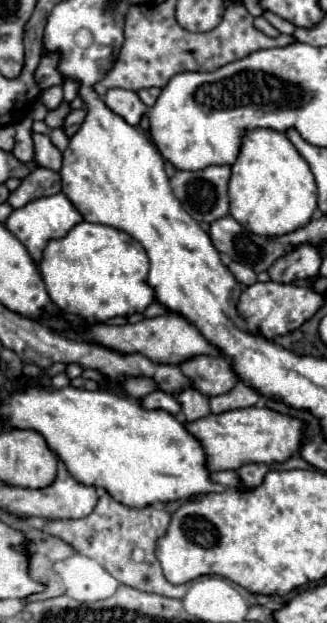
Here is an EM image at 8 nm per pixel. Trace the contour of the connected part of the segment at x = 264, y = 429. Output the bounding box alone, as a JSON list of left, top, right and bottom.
[185,409,303,473]

